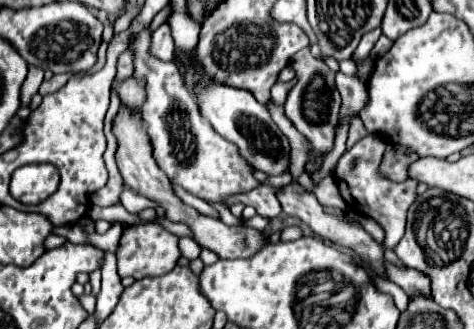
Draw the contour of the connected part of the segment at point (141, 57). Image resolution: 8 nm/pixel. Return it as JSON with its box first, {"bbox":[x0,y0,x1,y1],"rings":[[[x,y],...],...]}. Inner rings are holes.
{"bbox":[131,29,261,203],"rings":[[[145,29],[133,39],[131,49],[135,51],[135,75],[145,79],[147,85],[147,101],[141,109],[141,115],[147,123],[153,157],[169,181],[199,199],[217,203],[225,203],[227,197],[247,193],[261,185],[253,177],[255,169],[239,155],[239,149],[215,133],[215,129],[201,117],[197,97],[187,89],[179,65],[151,57],[149,43],[151,33]]]}

